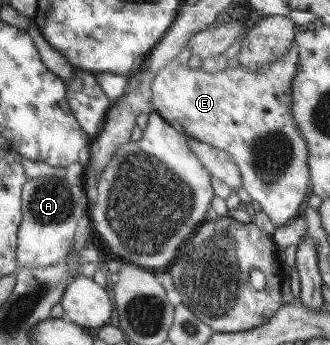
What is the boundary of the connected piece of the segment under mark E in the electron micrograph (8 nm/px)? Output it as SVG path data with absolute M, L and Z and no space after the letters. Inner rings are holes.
M293 42L283 56L267 62L259 68L239 66L224 69L219 73L206 73L202 69L190 69L187 64L178 63L177 59L169 62L152 79L152 100L154 111L163 115L173 127L184 134L206 142L210 146L228 151L243 175L243 187L262 207L272 223L278 228L292 222L301 214L306 205L310 173L307 165L308 149L299 123L294 117L293 83L298 71L299 46Z

